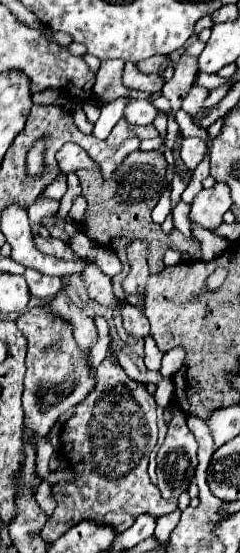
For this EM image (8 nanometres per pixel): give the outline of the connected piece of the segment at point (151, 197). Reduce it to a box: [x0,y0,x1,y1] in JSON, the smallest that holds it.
[77,151,185,273]

